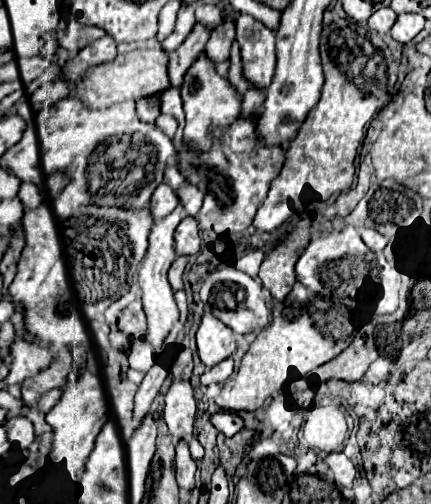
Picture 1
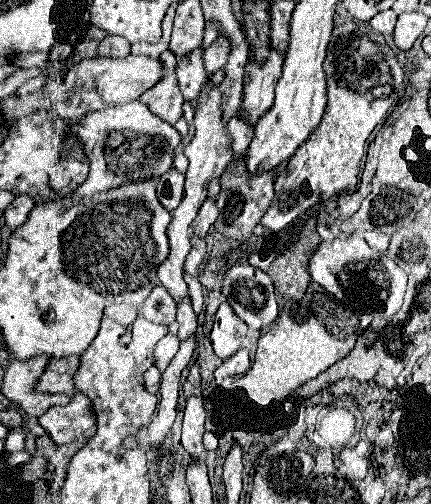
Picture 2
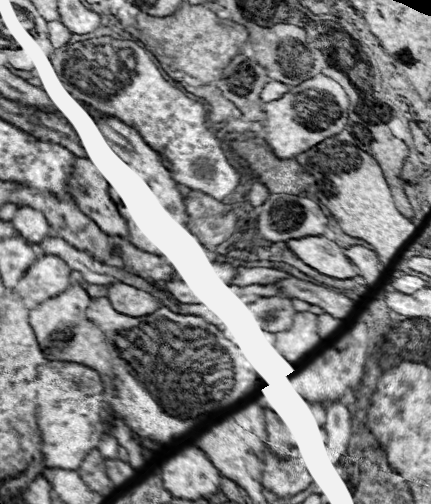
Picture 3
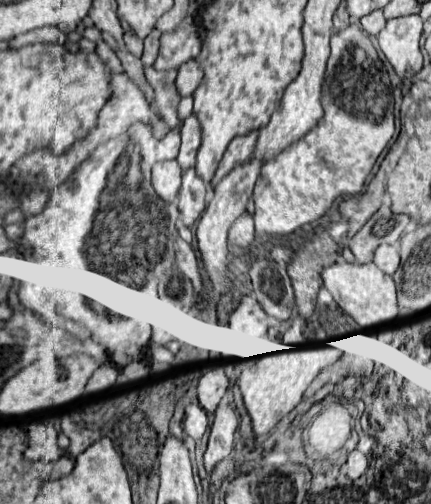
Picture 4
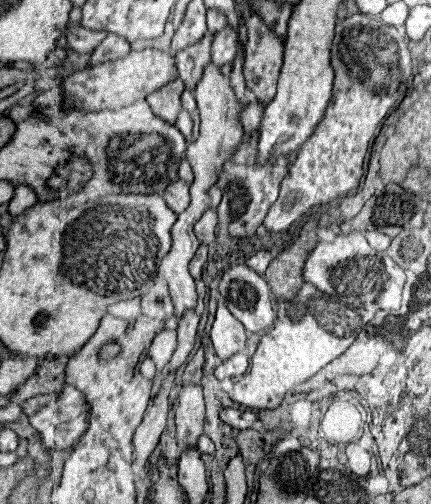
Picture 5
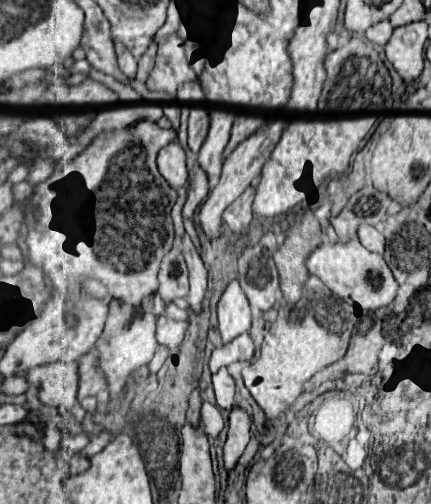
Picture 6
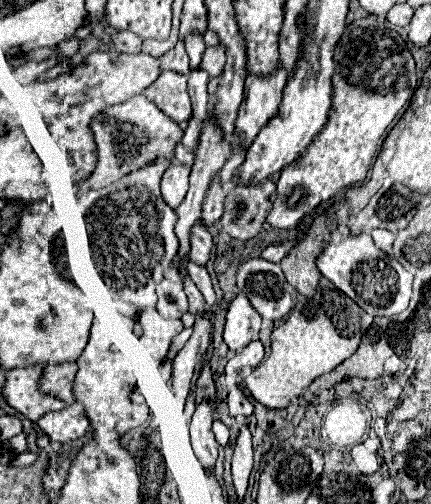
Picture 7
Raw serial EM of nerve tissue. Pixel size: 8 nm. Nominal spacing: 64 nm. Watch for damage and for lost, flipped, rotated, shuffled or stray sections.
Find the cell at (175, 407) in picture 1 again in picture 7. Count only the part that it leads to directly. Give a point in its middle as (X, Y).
(205, 446)

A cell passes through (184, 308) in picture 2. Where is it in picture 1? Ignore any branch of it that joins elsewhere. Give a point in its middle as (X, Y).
(156, 376)

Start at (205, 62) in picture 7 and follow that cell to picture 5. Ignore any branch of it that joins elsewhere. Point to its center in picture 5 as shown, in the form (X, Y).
(224, 53)

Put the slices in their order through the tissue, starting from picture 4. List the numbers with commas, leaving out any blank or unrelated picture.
4, 6, 3, 7, 2, 5, 1

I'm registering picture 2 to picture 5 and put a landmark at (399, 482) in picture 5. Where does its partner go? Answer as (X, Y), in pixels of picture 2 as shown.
(395, 490)

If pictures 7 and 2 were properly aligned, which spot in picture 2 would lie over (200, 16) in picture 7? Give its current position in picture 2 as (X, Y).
(193, 19)

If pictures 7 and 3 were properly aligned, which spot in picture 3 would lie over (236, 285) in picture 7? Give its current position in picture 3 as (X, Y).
(278, 245)

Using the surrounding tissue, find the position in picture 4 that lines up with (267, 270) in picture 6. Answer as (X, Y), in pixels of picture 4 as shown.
(280, 284)

